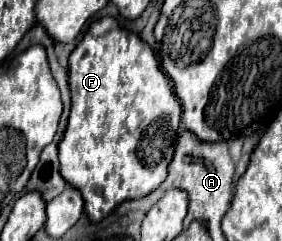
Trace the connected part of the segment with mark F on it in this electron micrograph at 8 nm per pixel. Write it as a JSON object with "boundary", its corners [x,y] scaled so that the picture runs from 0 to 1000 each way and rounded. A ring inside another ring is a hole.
{"boundary":[[[408,75],[323,91],[294,166],[252,216],[245,365],[259,448],[230,564],[209,589],[209,714],[294,805],[316,913],[351,921],[429,838],[535,805],[592,739],[592,689],[621,631],[613,598],[642,498],[642,432],[621,407],[592,315],[571,299],[535,191],[479,133],[436,124]]]}

